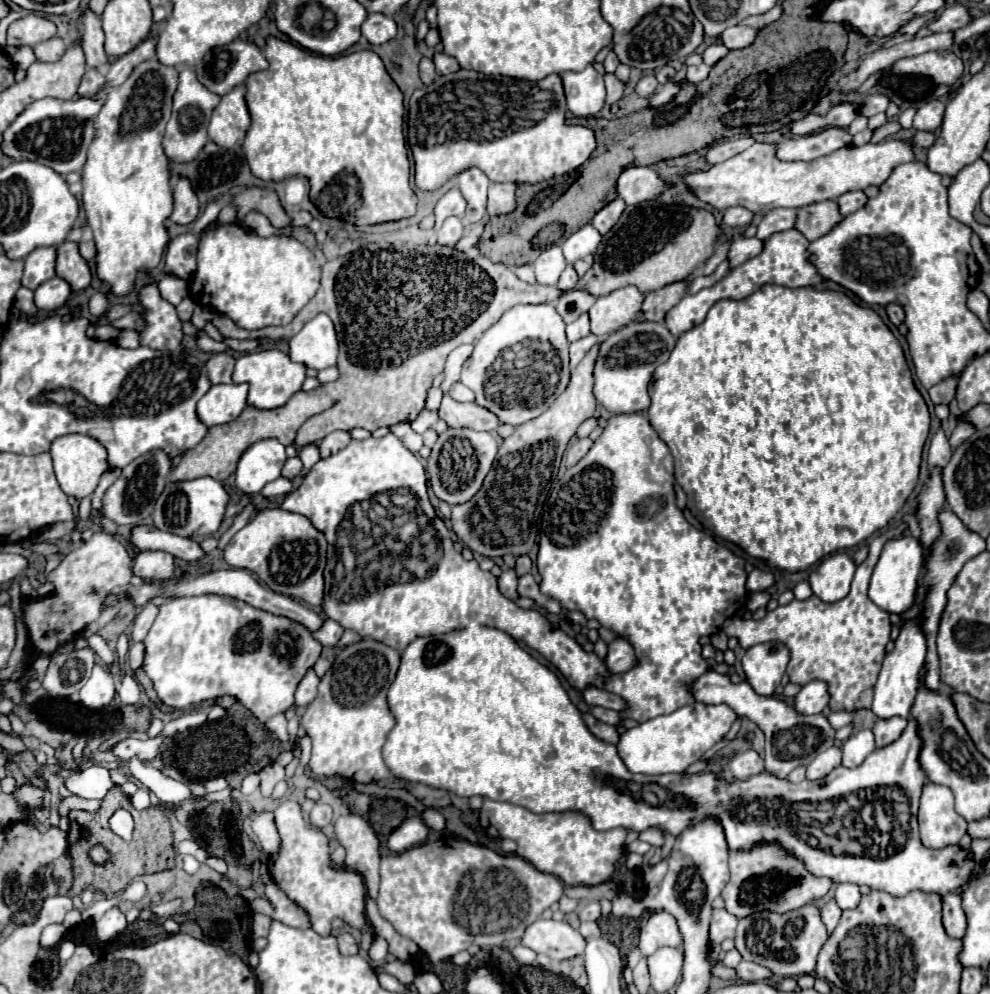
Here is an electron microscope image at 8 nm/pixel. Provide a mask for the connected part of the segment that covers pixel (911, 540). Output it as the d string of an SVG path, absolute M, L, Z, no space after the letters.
M902 536L902 538L890 538L880 554L880 560L874 568L872 580L870 580L870 592L868 596L872 602L886 612L902 614L908 610L908 606L914 602L914 592L918 588L918 576L922 568L922 546L914 536Z

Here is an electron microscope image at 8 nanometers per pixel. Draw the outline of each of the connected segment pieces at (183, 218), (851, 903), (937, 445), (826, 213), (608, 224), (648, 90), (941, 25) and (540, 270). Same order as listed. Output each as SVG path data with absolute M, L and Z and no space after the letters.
M176 176L174 178L174 212L172 222L188 224L192 222L200 212L200 202L196 196L196 190L192 188L190 178Z
M838 884L836 886L836 902L842 910L856 908L860 902L860 888L856 884Z
M942 426L936 430L934 438L932 438L932 444L930 444L930 456L928 456L928 464L930 466L946 466L952 458L952 450L950 450L950 444L948 444L948 438L942 430Z
M826 200L820 204L810 204L808 208L800 208L794 228L812 242L812 240L824 236L840 220L842 220L842 216L836 210L836 204L832 200Z
M616 198L616 200L608 202L600 212L596 212L596 216L592 218L592 226L600 234L606 234L618 222L622 212L624 212L624 208L626 208L626 202L622 198Z
M646 76L646 78L642 78L642 80L636 84L636 96L648 98L648 96L654 94L656 86L658 86L658 80L656 80L654 76Z
M956 2L952 6L946 6L944 12L940 12L938 18L934 18L928 24L928 30L930 32L948 32L948 30L958 30L958 28L966 26L968 22L970 22L968 10Z
M558 244L542 250L538 260L534 262L536 280L540 284L546 284L546 286L556 286L556 282L558 282L560 274L564 272L564 268L566 268L566 260L564 260L564 254L562 254Z

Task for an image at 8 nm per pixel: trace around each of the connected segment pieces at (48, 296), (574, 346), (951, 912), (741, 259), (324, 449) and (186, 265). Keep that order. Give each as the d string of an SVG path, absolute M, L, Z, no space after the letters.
M54 276L34 290L34 304L42 312L54 312L68 302L68 294L70 286L62 278Z
M590 334L590 336L580 338L580 340L576 340L576 342L570 344L570 368L574 368L586 356L586 352L596 344L596 340L598 338L594 334Z
M946 894L944 898L944 928L952 938L964 938L966 934L966 912L962 908L962 898L958 894Z
M738 236L734 242L732 242L732 248L730 248L730 266L736 268L740 264L744 264L746 260L758 256L760 252L764 250L764 242L760 238L744 238L744 236Z
M332 432L328 434L318 446L320 446L320 456L330 456L330 454L336 454L338 450L342 450L344 446L348 446L352 440L352 436L348 432Z
M192 232L176 236L166 250L166 268L172 270L178 278L192 278L196 272L196 254L198 254L198 238Z

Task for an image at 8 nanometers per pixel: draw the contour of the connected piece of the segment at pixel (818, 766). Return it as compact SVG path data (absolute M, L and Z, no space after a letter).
M832 746L832 748L828 748L826 752L818 754L818 756L808 764L806 776L808 776L808 780L822 778L822 776L828 774L832 768L840 766L840 762L842 762L842 752L840 752L838 746Z

